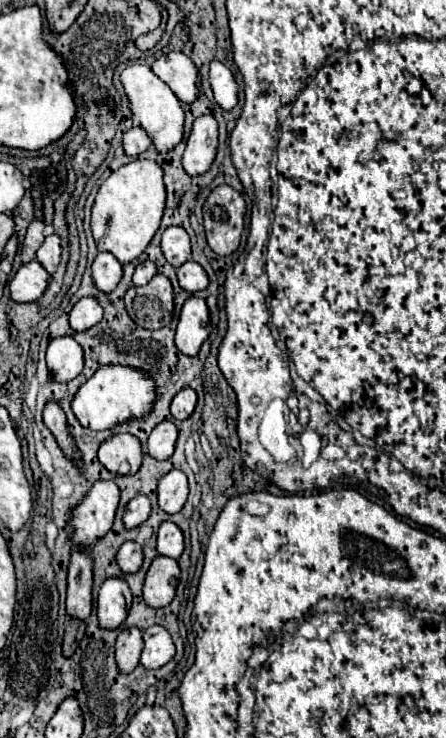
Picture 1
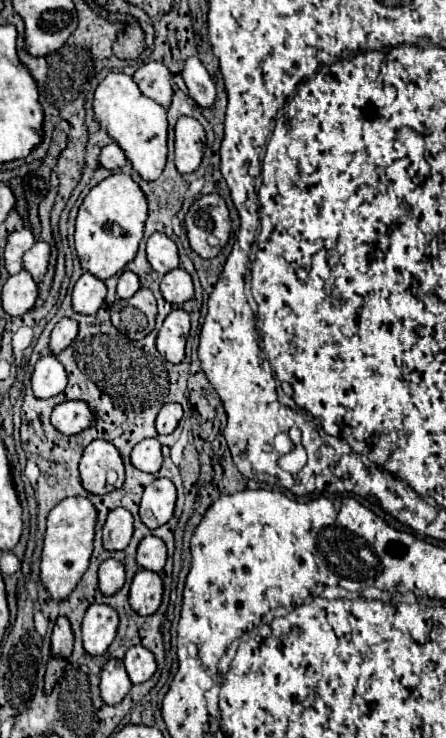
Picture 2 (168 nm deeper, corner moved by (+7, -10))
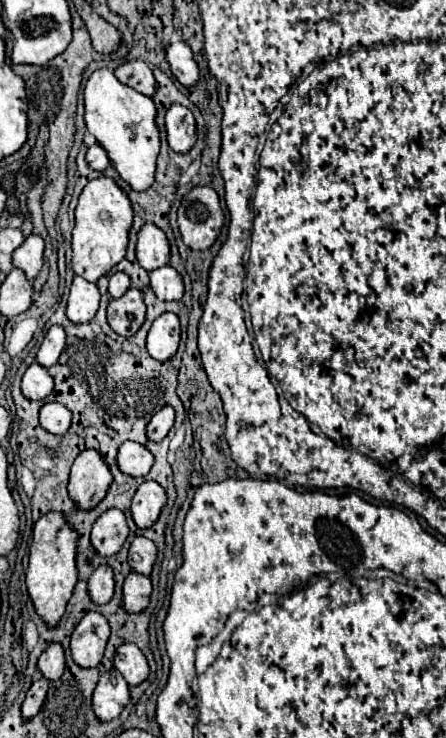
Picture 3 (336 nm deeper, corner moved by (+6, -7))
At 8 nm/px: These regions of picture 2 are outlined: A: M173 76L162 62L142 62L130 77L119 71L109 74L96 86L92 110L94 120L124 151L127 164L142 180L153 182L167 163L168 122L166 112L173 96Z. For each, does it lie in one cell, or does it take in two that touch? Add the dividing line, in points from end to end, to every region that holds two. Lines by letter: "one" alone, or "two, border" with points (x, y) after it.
A: two, border (131, 77), (145, 95), (154, 99), (166, 109)

